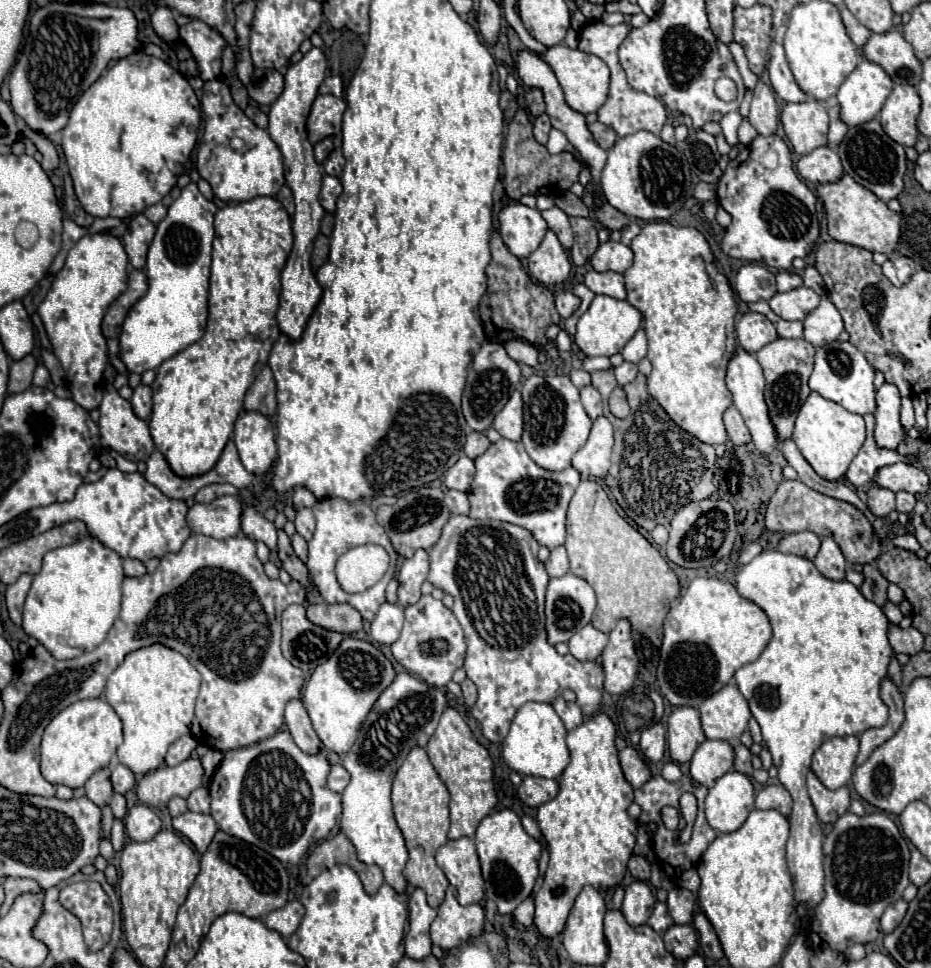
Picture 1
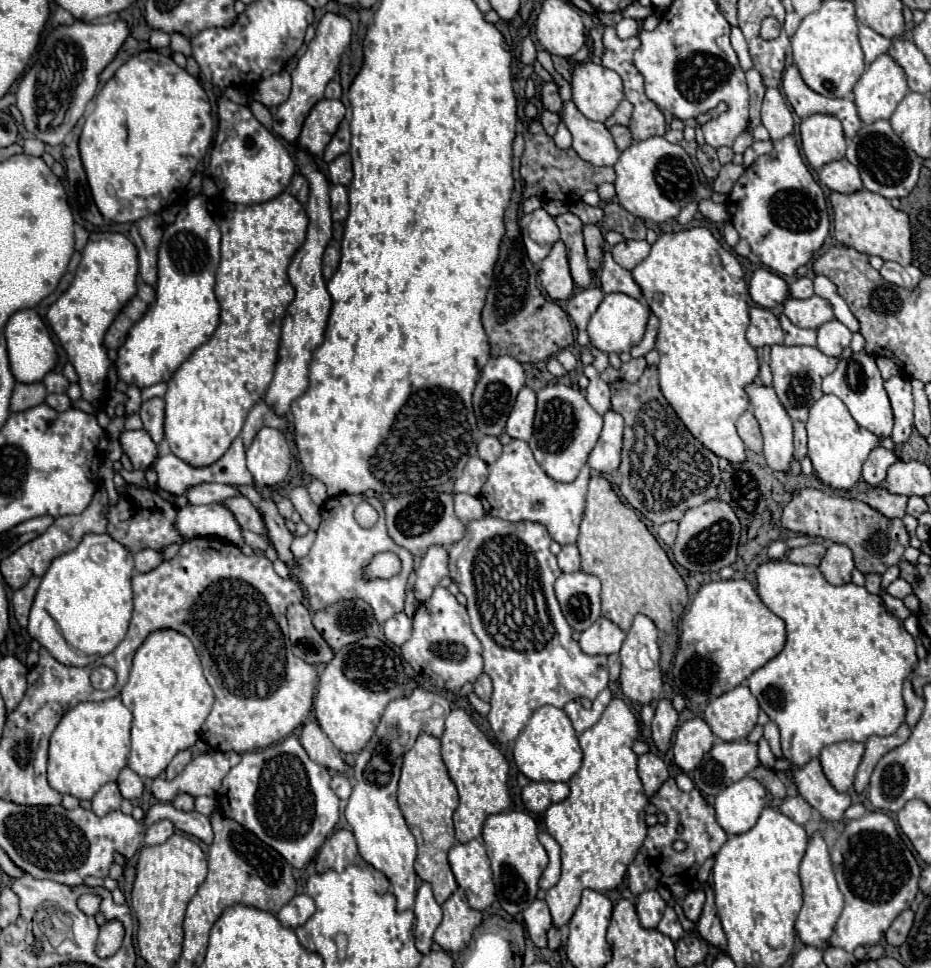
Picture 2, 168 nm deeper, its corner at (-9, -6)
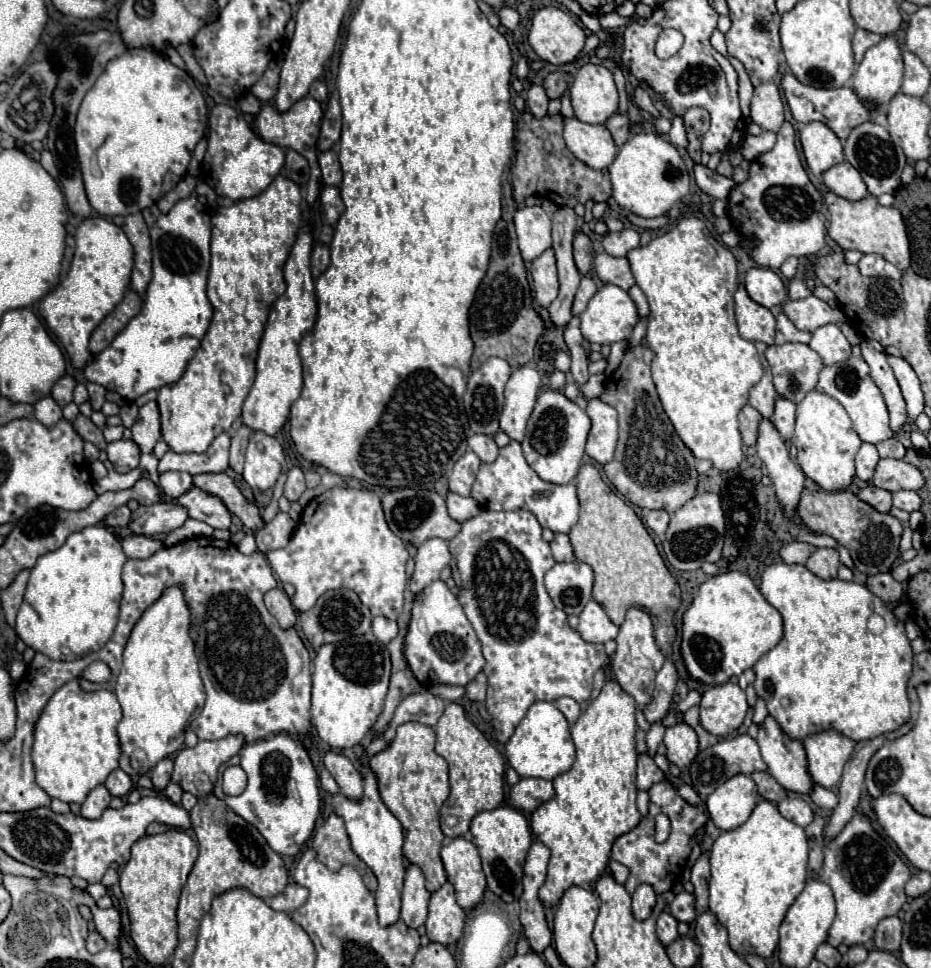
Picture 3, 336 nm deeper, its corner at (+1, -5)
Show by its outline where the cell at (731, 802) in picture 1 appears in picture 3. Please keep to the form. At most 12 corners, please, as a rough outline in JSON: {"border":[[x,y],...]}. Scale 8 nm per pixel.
{"border":[[735,775],[707,797],[721,829],[743,825],[757,805],[757,785]]}

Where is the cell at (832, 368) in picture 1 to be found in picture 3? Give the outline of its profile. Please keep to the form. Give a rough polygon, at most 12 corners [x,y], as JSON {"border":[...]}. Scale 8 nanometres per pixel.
{"border":[[859,355],[823,367],[817,391],[837,399],[861,441],[895,437]]}

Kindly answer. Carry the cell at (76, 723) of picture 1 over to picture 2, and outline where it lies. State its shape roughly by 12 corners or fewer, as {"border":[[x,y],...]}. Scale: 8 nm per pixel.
{"border":[[119,698],[81,702],[57,724],[49,784],[91,800],[131,752]]}

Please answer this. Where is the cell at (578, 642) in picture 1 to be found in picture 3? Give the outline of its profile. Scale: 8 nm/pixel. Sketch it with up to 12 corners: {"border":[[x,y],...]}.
{"border":[[597,601],[579,615],[577,631],[583,641],[607,643],[617,637]]}

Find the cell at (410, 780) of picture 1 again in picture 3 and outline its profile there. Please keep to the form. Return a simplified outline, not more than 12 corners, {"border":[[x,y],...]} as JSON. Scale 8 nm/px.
{"border":[[415,721],[369,759],[427,891],[447,881],[439,809],[449,797],[435,731]]}

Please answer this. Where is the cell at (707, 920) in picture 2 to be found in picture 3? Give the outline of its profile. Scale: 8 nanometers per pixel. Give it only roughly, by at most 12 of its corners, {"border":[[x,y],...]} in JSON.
{"border":[[709,851],[701,853],[691,869],[695,907],[707,909]]}

